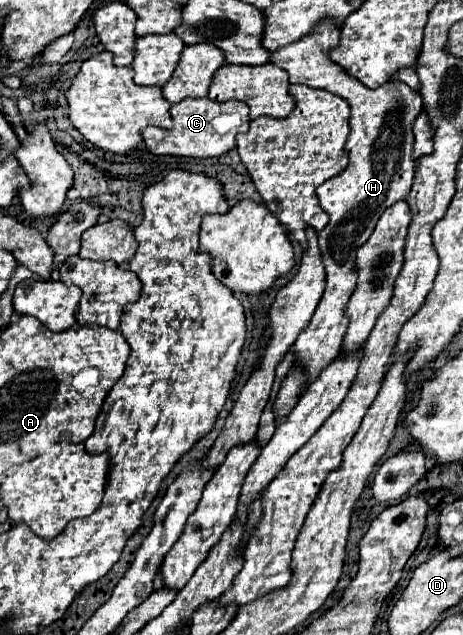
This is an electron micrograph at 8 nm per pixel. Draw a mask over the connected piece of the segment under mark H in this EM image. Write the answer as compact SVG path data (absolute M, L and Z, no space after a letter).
M322 21L314 33L306 33L302 41L286 45L270 55L270 61L282 67L290 75L290 83L324 89L346 99L350 105L350 137L346 151L350 163L344 173L328 179L316 189L322 209L330 215L330 223L318 233L320 253L326 267L326 291L316 307L306 329L298 335L296 363L306 367L310 383L322 373L322 369L340 355L342 337L346 335L346 305L354 291L358 275L354 273L354 257L360 245L370 239L378 217L396 201L402 201L414 179L412 159L412 123L422 109L422 97L400 81L384 83L380 89L368 89L354 77L348 77L344 69L330 61L330 51L338 45L340 27L334 21Z

